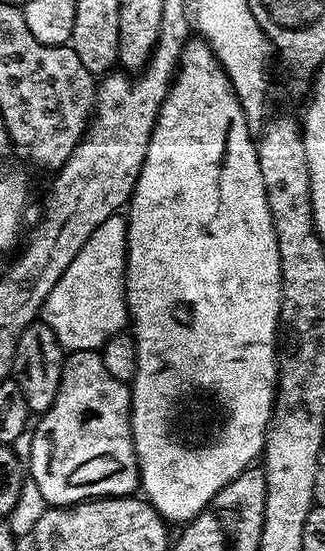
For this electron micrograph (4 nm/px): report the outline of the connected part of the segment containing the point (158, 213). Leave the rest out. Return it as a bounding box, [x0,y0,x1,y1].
[127,40,283,524]

